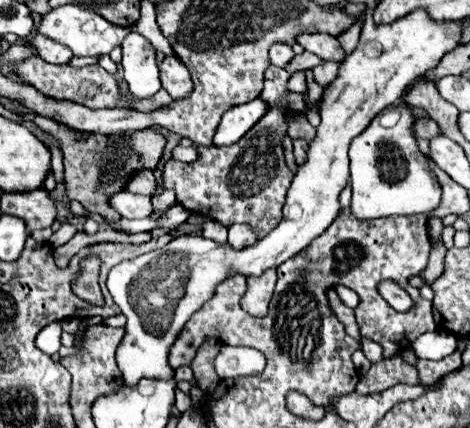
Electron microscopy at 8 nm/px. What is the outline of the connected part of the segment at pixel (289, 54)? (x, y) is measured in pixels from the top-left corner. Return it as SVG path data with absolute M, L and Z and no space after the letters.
M276 43L276 45L272 45L272 49L270 49L270 61L272 61L272 65L276 65L276 67L286 67L288 61L292 61L292 57L294 57L294 51L292 51L292 47L288 47L288 45Z

